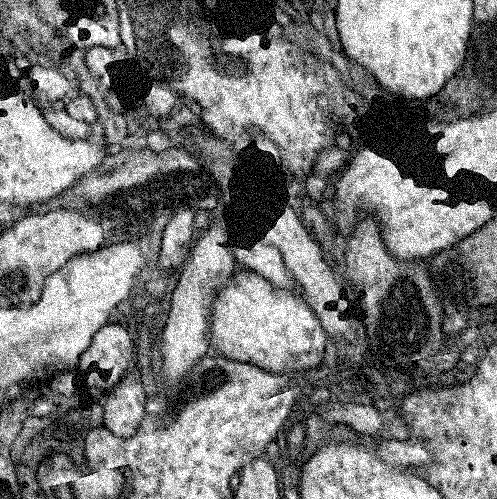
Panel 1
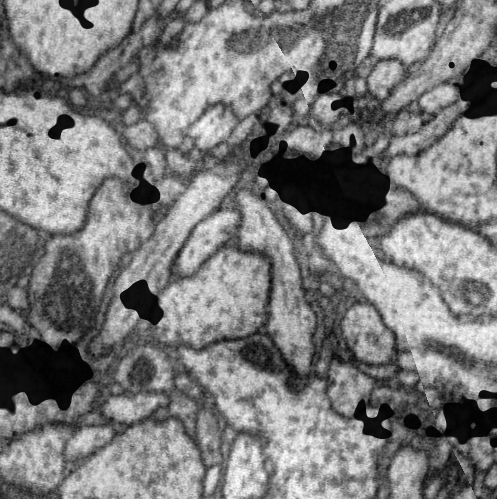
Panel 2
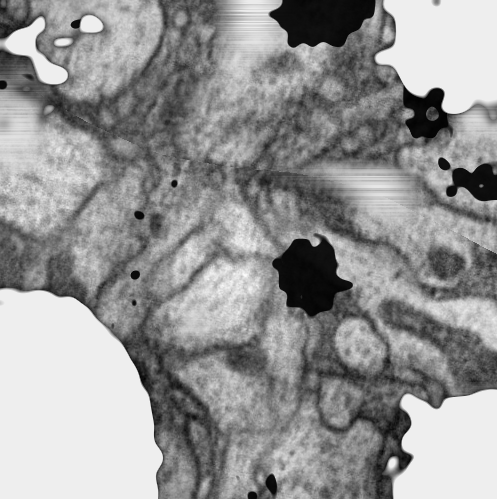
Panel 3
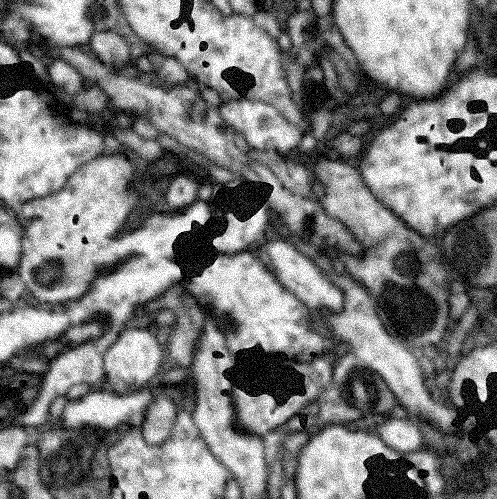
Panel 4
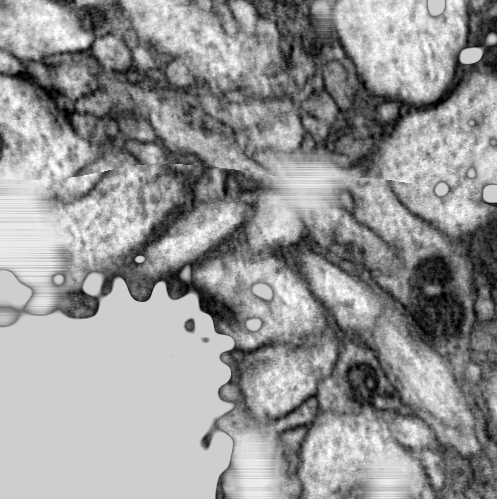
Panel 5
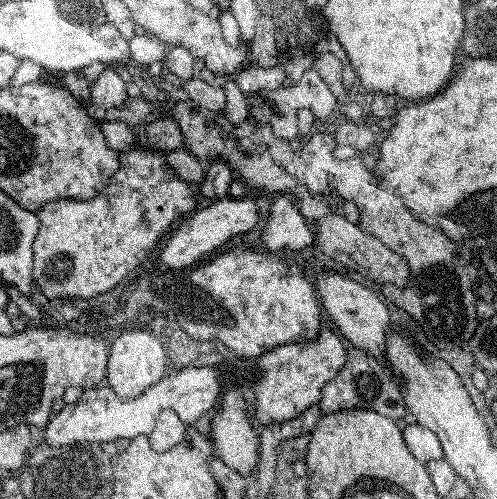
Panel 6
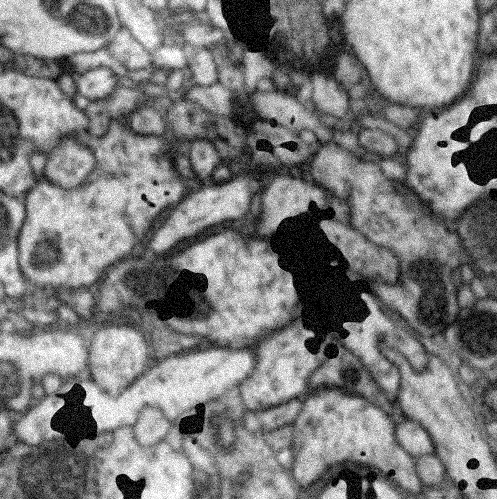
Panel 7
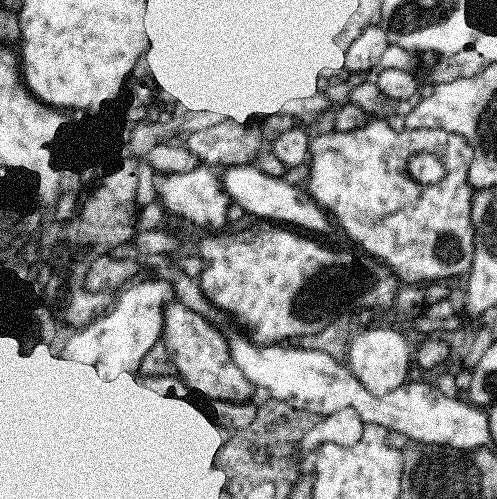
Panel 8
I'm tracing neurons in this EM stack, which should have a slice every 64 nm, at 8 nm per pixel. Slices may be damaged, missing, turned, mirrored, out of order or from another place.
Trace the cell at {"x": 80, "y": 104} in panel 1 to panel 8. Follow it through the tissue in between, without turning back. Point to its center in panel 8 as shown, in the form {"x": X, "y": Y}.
{"x": 377, "y": 105}

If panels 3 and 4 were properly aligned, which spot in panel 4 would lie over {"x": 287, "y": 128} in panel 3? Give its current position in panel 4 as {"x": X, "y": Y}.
{"x": 213, "y": 115}

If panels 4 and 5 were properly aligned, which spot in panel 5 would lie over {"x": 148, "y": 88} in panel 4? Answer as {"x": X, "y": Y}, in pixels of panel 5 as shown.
{"x": 148, "y": 93}

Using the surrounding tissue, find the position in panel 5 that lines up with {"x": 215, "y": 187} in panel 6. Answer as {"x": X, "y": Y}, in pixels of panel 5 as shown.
{"x": 211, "y": 180}

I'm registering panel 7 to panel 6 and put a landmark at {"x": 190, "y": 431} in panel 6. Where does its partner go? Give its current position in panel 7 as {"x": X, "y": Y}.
{"x": 173, "y": 423}

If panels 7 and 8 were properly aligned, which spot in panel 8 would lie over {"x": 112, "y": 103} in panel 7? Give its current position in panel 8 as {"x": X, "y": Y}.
{"x": 384, "y": 103}

